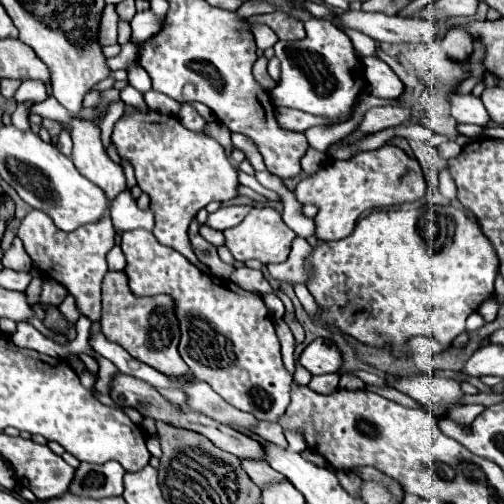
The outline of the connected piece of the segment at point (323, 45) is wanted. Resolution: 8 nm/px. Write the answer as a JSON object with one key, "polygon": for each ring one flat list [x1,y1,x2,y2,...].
{"polygon":[[309,19,305,21,305,31,307,37,303,41,275,43,275,55,281,61,281,81,271,91,273,103,277,107,285,105,329,119,349,115,355,97,365,87,365,75,359,53,355,51,351,39,329,21]]}

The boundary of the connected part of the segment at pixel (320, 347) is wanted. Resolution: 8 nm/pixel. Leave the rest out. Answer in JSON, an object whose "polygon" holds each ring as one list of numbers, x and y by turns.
{"polygon":[[317,339,303,349,303,353,299,355,299,363,311,375,337,373,341,367,341,355,333,343,327,343,325,339]]}

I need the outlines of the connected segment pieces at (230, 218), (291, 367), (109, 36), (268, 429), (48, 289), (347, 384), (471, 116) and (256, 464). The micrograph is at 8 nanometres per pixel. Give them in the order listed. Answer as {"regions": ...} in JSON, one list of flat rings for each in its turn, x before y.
{"regions":[[[235,205,221,207,219,211,215,211,213,215,207,217,205,225,215,227,217,231,225,231,225,229,231,229,231,227,239,225,249,211,251,211,251,207,235,207]],[[277,317,277,319,273,321,273,325,275,325,275,333,277,333,279,341,281,341,281,355,283,355,283,363,285,363,285,367,287,367,287,371,293,373,293,371,295,371,295,363,293,363,295,339,293,339,293,333,291,333,291,329,287,327,287,323,285,323,281,317]],[[105,5,105,11,101,15,97,41,101,45,115,45,117,43,117,13,115,5]],[[259,421,253,431,263,439,283,448,288,446,282,427,276,422]],[[43,281,43,291,41,291,41,301,47,305,59,305,63,299,67,297,65,287,59,287,59,283,55,281]],[[344,374,340,376,339,387,341,389,357,390,360,388,365,389,366,385,358,377,355,377,354,375]],[[453,91,453,93,449,93,447,101,451,107,451,117,457,123,473,123,473,125,483,127,489,121,489,115,487,115,481,99,475,97,473,93,463,95,459,91]],[[241,459,241,467,245,469,245,473,251,477,251,481,253,481,257,487,263,487,263,485,267,485,267,483,285,479,283,475,277,475,277,471,273,471,273,469,267,465,267,461,263,461,263,459]]]}

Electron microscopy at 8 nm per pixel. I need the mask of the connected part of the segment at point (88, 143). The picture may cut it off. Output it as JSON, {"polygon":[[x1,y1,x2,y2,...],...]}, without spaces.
{"polygon":[[73,119,69,123,73,127,71,159,77,171,83,177,91,179,91,183,97,183,97,187,101,187,101,191,105,191,109,199,125,191,123,169,115,165,105,153,99,139,99,127,93,121,85,121,85,119]]}

